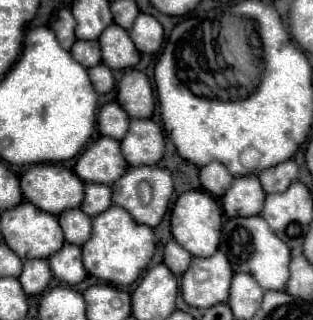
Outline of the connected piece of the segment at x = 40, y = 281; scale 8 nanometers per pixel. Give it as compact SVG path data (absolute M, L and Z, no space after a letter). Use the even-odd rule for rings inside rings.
M25 260L19 282L21 282L25 294L35 296L35 294L41 294L47 288L51 276L53 274L49 270L47 260Z

